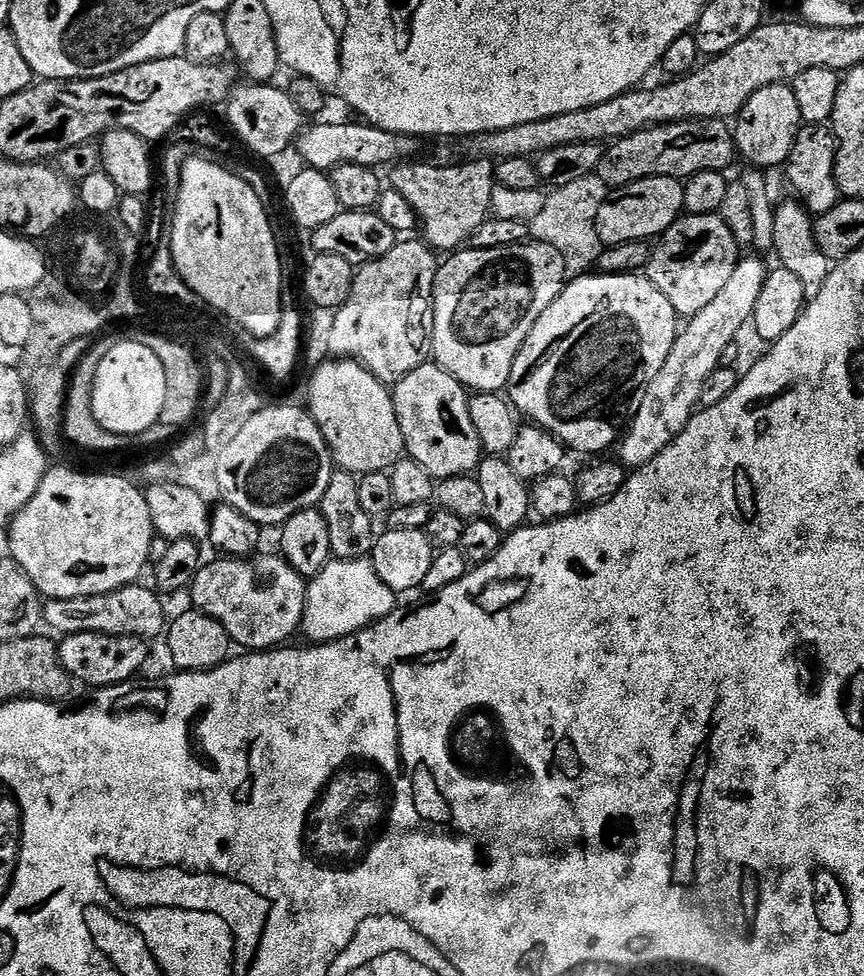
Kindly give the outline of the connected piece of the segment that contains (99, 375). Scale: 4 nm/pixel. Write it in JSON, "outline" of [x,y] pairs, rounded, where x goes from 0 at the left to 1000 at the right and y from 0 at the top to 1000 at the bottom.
{"outline":[[[139,348],[116,369],[111,377],[111,386],[106,389],[106,426],[112,435],[132,446],[156,449],[166,443],[175,444],[176,438],[185,434],[188,415],[192,412],[192,379],[183,371],[183,363],[174,359],[169,350]]]}

